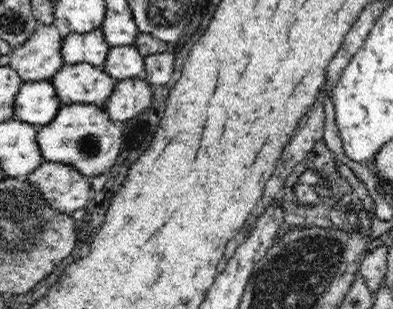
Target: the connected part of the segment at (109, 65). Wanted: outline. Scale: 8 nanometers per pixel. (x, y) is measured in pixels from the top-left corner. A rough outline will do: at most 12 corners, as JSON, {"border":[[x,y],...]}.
{"border":[[134,45],[111,47],[101,67],[116,82],[145,76]]}

